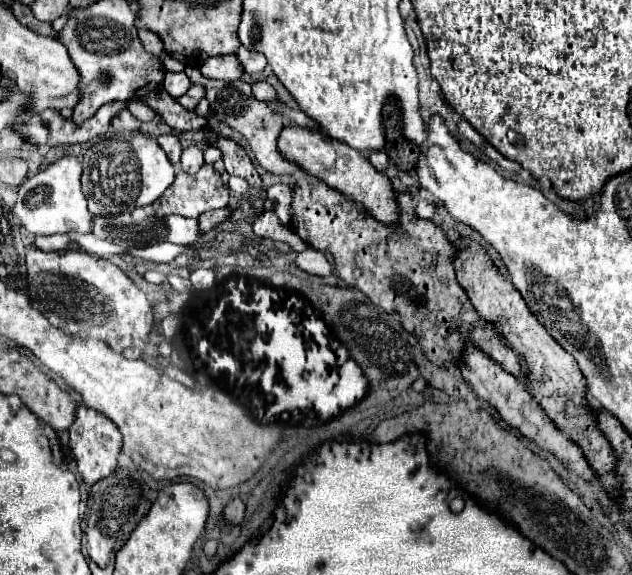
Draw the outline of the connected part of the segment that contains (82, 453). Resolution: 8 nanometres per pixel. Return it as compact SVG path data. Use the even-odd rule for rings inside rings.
M80 405L76 411L76 421L68 429L68 433L70 433L70 449L78 463L78 473L82 475L86 485L94 485L96 481L100 481L102 477L110 475L116 469L118 455L122 451L122 433L110 419L104 419L104 415L96 413L94 409Z

